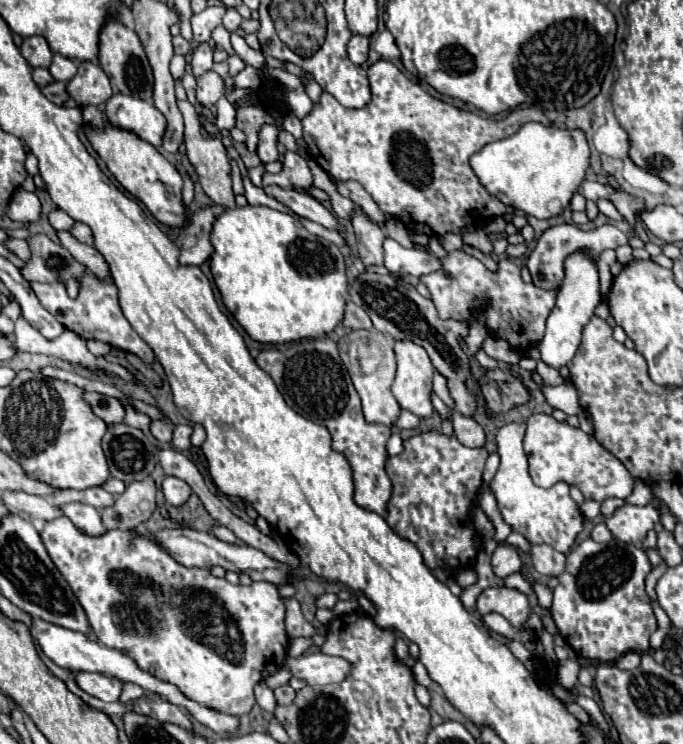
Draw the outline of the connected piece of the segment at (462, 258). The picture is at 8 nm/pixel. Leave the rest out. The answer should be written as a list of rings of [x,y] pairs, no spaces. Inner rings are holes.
[[[456,249],[448,251],[440,263],[442,267],[436,273],[420,277],[430,291],[430,299],[434,301],[440,319],[464,321],[468,325],[472,325],[474,319],[480,319],[492,335],[508,341],[518,353],[540,343],[546,320],[556,302],[556,289],[540,289],[532,283],[524,283],[520,267],[510,259],[498,261],[498,269],[488,271],[478,259]],[[476,301],[482,301],[482,305],[476,305]]]

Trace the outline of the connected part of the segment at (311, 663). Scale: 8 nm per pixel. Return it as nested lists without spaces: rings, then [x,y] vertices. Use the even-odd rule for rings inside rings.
[[[308,653],[302,657],[286,657],[284,667],[292,673],[292,677],[306,681],[308,685],[326,685],[340,683],[348,671],[350,663],[342,657],[330,657],[324,653]]]

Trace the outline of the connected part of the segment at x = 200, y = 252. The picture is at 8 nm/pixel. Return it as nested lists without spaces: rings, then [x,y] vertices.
[[[212,205],[206,209],[198,209],[188,229],[184,229],[184,235],[178,237],[176,245],[180,247],[180,265],[202,265],[212,255],[212,243],[210,243],[210,231],[214,219],[222,213],[222,207]]]

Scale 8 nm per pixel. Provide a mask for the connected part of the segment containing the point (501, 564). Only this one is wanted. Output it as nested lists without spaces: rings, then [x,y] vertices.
[[[502,545],[496,547],[496,551],[492,555],[492,569],[494,569],[494,573],[498,577],[504,579],[504,577],[508,577],[512,573],[518,573],[520,565],[522,565],[522,561],[520,561],[520,557],[518,557],[518,553],[514,549],[502,547]]]

